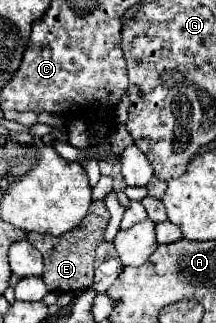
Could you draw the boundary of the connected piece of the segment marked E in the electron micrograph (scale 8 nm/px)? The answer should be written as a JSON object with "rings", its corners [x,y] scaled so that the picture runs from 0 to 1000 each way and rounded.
{"rings":[[[449,619],[412,644],[384,687],[356,700],[356,712],[301,718],[282,731],[171,724],[171,718],[125,724],[125,743],[199,786],[199,811],[208,811],[199,867],[227,904],[264,904],[264,910],[347,904],[366,892],[412,892],[431,879],[431,799],[449,762],[477,749],[477,718],[495,706],[495,687],[505,687],[505,656],[477,619]]]}

